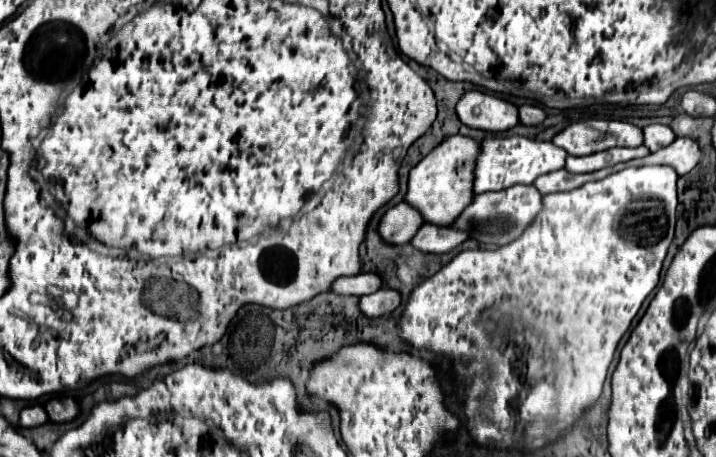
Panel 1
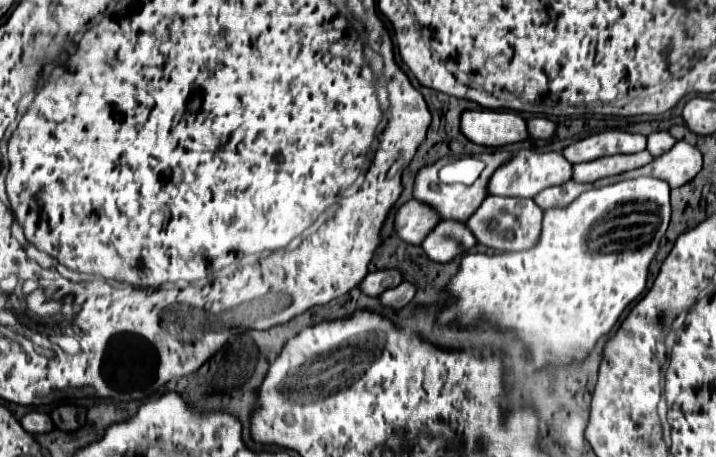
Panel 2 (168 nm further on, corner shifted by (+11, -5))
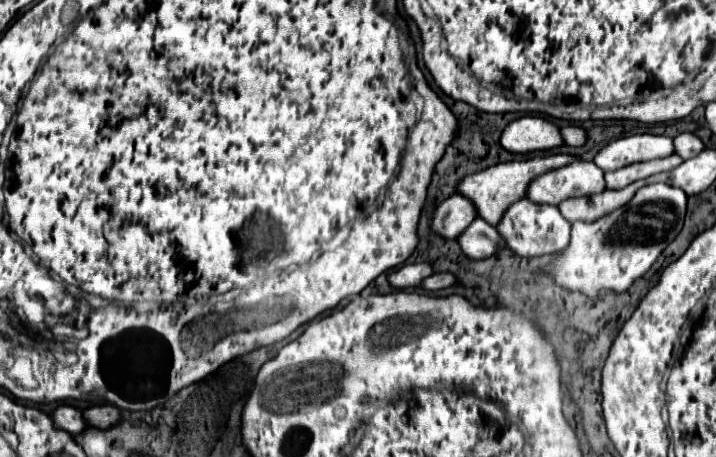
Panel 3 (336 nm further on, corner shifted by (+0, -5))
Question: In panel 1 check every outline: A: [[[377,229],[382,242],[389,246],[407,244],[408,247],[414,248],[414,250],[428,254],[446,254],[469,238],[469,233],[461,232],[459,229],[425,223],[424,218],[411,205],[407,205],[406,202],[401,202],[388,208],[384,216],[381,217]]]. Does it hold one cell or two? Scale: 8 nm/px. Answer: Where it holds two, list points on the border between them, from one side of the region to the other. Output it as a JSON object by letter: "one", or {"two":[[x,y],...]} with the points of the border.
{"A":{"two":[[424,223],[416,230],[408,244]]}}

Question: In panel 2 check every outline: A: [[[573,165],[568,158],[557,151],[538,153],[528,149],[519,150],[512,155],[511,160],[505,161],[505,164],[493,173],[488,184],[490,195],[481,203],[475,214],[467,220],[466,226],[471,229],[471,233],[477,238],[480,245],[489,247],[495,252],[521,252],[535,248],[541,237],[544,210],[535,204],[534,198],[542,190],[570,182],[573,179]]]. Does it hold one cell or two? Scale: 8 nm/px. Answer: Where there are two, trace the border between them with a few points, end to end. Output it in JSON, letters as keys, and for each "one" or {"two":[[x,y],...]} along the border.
{"A":{"two":[[490,195],[529,197],[533,199]]}}

